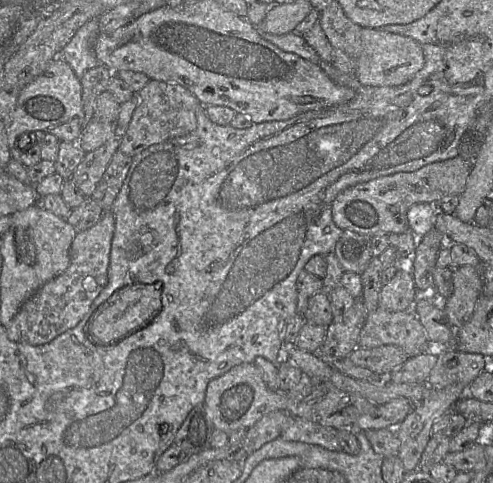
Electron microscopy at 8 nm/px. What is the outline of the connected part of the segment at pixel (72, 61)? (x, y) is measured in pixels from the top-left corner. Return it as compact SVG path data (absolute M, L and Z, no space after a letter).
M91 19L77 30L61 52L61 57L79 78L88 70L100 65L94 51L99 34L99 20Z

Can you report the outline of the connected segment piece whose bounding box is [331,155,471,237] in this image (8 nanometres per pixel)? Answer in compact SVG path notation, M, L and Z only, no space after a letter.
M458 155L448 160L425 165L413 172L400 172L357 184L341 192L333 201L331 206L333 221L343 231L353 231L369 237L406 233L410 231L407 219L409 208L419 203L438 203L446 196L460 195L466 187L470 169L467 163Z

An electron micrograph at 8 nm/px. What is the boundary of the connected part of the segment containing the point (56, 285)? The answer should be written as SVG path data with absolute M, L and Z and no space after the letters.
M111 211L88 230L77 232L70 247L70 265L60 275L44 284L26 300L7 325L10 340L39 346L50 343L74 328L85 317L93 301L108 282L111 244L115 218Z

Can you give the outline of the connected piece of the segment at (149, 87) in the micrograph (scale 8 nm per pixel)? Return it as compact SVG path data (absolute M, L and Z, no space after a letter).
M149 80L138 92L139 101L127 129L122 133L119 150L129 157L151 145L191 133L196 128L199 101L185 87L158 80Z

